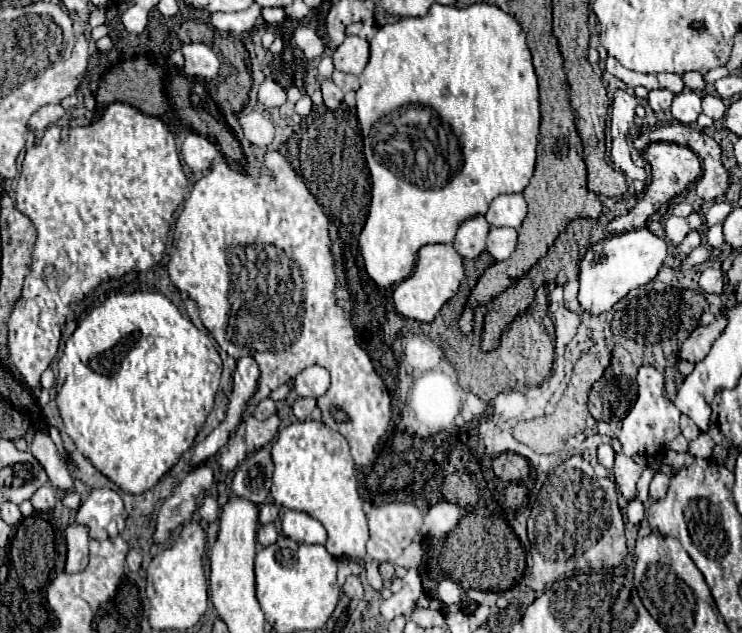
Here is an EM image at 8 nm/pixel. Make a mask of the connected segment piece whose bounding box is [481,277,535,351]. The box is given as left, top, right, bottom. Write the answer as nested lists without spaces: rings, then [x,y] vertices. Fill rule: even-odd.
[[[521,277],[509,289],[505,289],[501,295],[497,295],[487,305],[481,349],[483,351],[495,349],[499,345],[501,333],[509,327],[509,323],[519,313],[523,313],[533,303],[533,299],[535,299],[535,289],[529,289],[529,277]]]

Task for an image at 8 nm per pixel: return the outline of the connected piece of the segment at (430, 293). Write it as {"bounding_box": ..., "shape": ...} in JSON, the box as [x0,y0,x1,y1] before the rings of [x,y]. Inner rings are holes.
{"bounding_box":[393,245,465,323],"shape":[[[425,245],[417,253],[417,265],[413,275],[409,275],[393,289],[395,307],[403,317],[409,317],[421,323],[431,323],[439,313],[439,309],[457,293],[463,277],[465,277],[463,259],[461,255],[457,255],[453,245]]]}

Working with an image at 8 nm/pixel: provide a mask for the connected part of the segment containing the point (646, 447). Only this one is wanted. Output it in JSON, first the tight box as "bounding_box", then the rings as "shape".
{"bounding_box":[619,365,681,459],"shape":[[[643,365],[637,375],[637,385],[639,385],[639,397],[637,397],[637,403],[633,405],[633,409],[629,411],[629,415],[623,419],[619,441],[623,445],[625,455],[629,455],[629,457],[641,455],[641,457],[649,459],[649,457],[665,451],[669,447],[669,443],[681,433],[679,431],[681,413],[665,397],[665,377],[655,367]]]}

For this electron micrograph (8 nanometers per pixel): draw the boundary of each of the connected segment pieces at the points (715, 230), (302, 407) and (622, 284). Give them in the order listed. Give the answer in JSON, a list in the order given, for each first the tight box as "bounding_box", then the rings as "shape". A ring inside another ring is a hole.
[{"bounding_box":[707,225,725,247],"shape":[[[713,225],[709,227],[709,233],[707,233],[707,241],[711,247],[719,247],[725,239],[723,239],[723,227],[721,225]]]},{"bounding_box":[293,397,315,421],"shape":[[[305,397],[305,399],[297,399],[293,405],[293,413],[299,421],[305,421],[309,417],[309,413],[315,409],[315,399],[313,397]]]},{"bounding_box":[579,227,667,315],"shape":[[[647,227],[633,229],[621,235],[613,235],[611,239],[603,239],[593,245],[583,261],[579,271],[579,303],[583,309],[599,315],[609,311],[619,299],[623,299],[631,289],[641,287],[655,279],[663,261],[667,257],[667,243],[665,239],[651,233]]]}]

